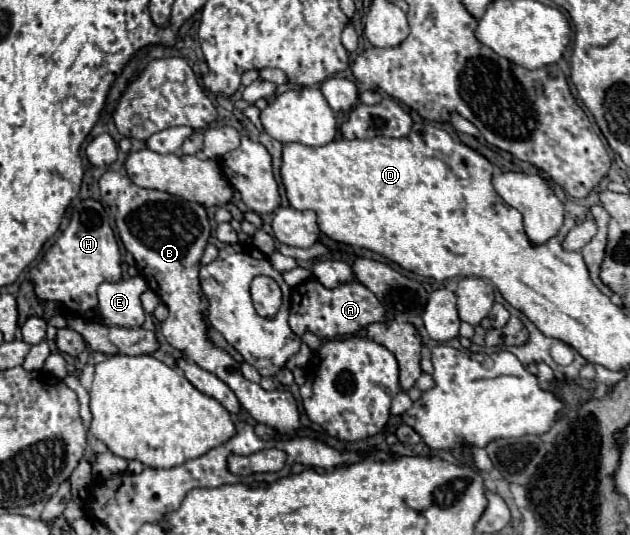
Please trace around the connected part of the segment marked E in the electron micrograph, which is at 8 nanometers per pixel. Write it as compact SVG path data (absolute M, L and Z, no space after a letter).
M133 276L119 282L105 282L99 286L99 314L107 326L141 328L145 322L145 310L141 306L141 294L149 286L143 276Z

